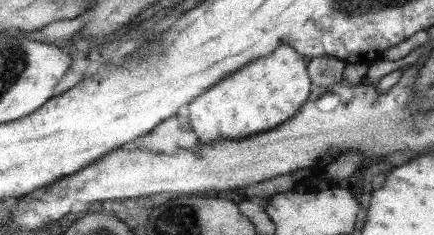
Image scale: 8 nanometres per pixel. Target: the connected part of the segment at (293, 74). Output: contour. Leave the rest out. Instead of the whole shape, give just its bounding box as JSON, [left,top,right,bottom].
[186,45,309,143]

